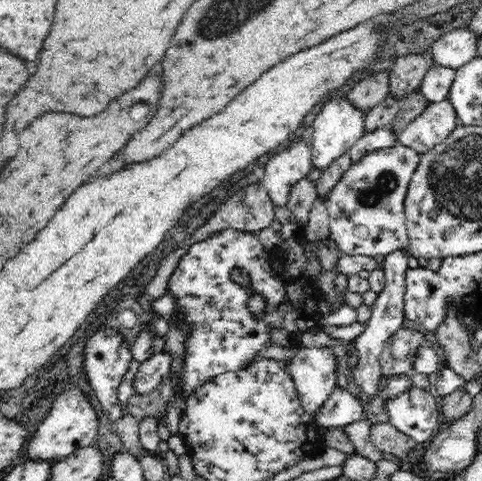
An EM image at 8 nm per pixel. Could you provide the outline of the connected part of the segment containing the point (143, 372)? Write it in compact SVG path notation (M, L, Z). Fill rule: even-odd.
M162 351L143 360L133 378L133 387L137 393L148 394L159 389L162 376L170 372L170 364L173 359L173 356Z

